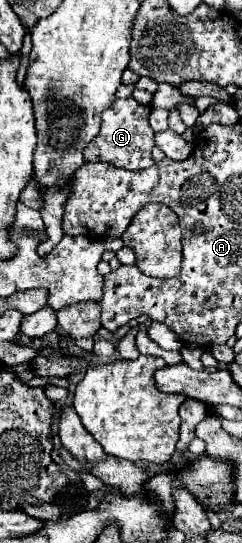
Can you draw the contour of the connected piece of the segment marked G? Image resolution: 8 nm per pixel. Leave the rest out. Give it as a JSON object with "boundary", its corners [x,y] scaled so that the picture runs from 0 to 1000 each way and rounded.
{"boundary":[[[479,182],[430,208],[413,245],[388,252],[380,263],[347,274],[355,297],[397,300],[455,300],[496,311],[612,311],[636,304],[628,297],[628,271],[636,271],[636,241],[612,227],[620,197],[579,193],[562,182]]]}

